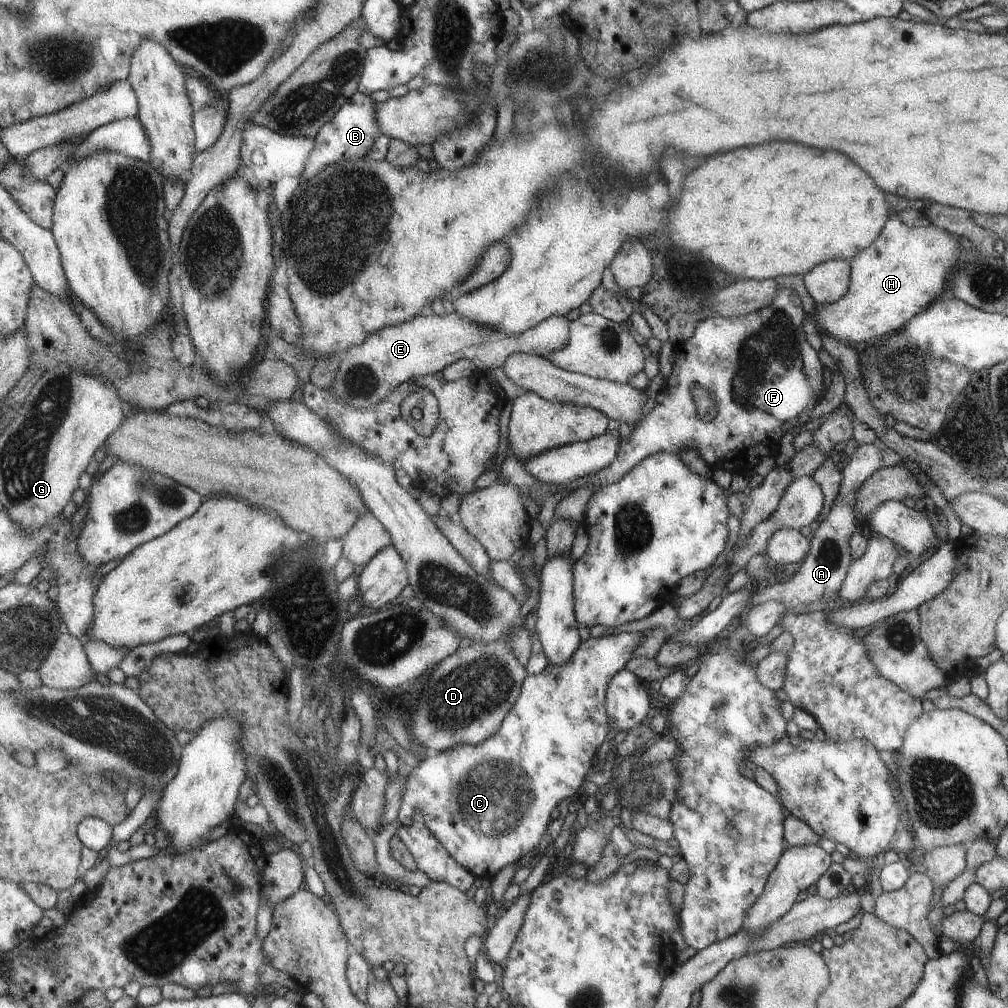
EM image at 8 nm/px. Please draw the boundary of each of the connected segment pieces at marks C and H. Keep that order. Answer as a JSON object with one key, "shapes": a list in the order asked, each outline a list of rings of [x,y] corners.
{"shapes":[[[[637,631],[615,633],[604,637],[593,635],[586,642],[582,642],[581,648],[578,649],[578,652],[574,654],[571,660],[568,660],[564,667],[556,667],[548,663],[548,666],[540,674],[530,676],[525,681],[525,684],[522,684],[520,698],[509,715],[506,716],[496,735],[490,736],[484,743],[478,745],[458,744],[450,751],[430,753],[424,761],[410,772],[410,775],[403,781],[401,808],[397,815],[397,822],[402,823],[404,827],[411,826],[415,813],[418,812],[423,817],[426,829],[430,830],[438,838],[438,842],[443,844],[444,848],[450,853],[450,856],[466,870],[472,872],[479,882],[488,882],[508,864],[522,863],[527,860],[524,854],[528,854],[530,850],[536,850],[536,846],[540,846],[538,842],[540,842],[540,838],[544,838],[542,834],[544,834],[544,830],[548,828],[548,824],[552,820],[550,814],[556,808],[556,804],[562,798],[570,797],[570,794],[576,794],[576,790],[580,790],[580,786],[583,786],[582,782],[584,782],[584,778],[587,778],[586,772],[589,772],[588,768],[592,766],[596,750],[608,736],[609,720],[608,714],[605,712],[605,691],[609,687],[610,680],[626,667],[633,653],[641,646],[642,640],[642,632],[638,633]]],[[[894,211],[878,238],[851,260],[852,278],[846,294],[832,304],[816,305],[813,330],[820,328],[860,348],[895,333],[942,292],[954,258],[960,260],[959,240],[932,224],[910,228],[898,213]]]]}

